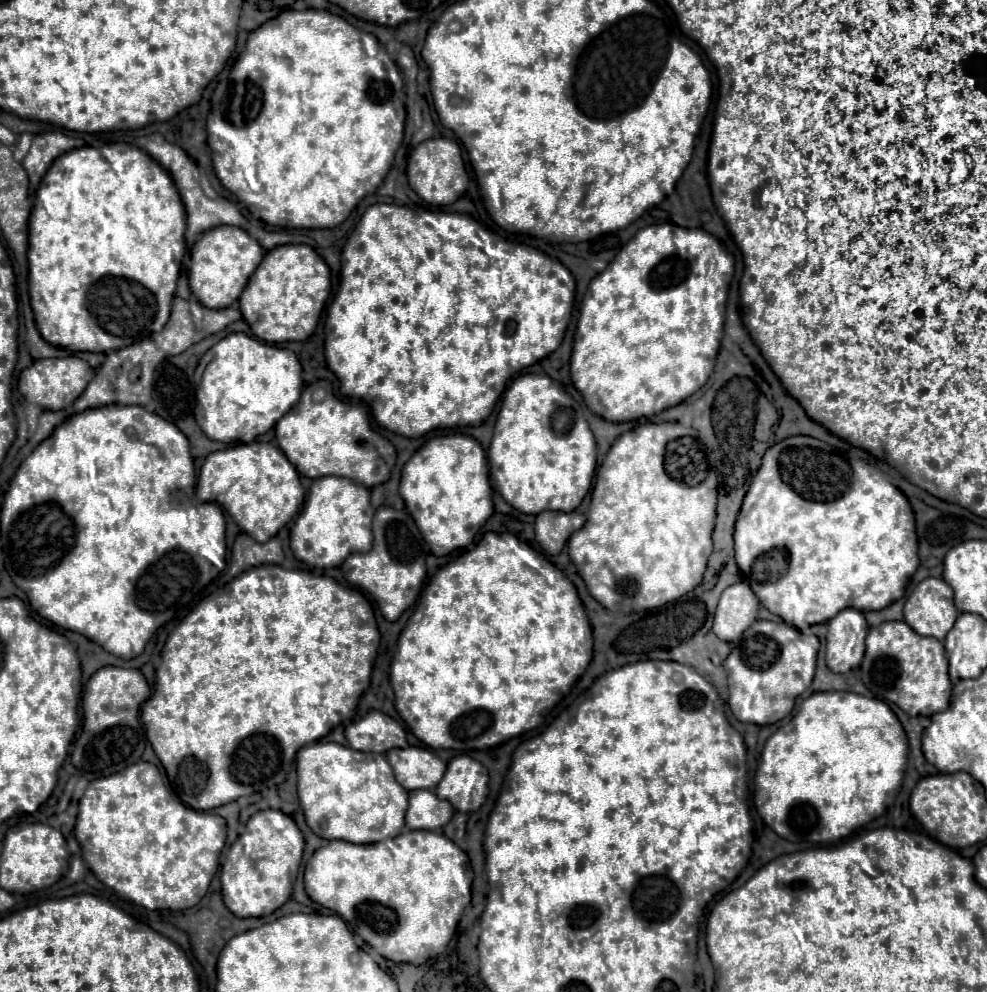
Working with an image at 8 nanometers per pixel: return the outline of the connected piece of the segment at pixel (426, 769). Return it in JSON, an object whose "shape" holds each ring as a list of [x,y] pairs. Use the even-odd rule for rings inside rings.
{"shape":[[[394,748],[386,754],[386,758],[398,784],[406,790],[434,790],[446,772],[446,762],[442,762],[430,748]]]}

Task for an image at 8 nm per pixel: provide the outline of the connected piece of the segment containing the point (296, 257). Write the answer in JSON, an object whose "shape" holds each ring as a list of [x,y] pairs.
{"shape":[[[286,244],[268,250],[238,302],[242,316],[250,324],[256,338],[280,344],[306,340],[314,332],[328,294],[330,270],[326,262],[306,244]]]}

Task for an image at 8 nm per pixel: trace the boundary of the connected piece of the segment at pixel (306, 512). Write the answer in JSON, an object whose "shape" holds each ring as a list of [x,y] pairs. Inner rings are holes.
{"shape":[[[322,476],[312,482],[304,508],[292,526],[292,552],[314,568],[340,566],[350,552],[368,552],[372,548],[372,516],[374,508],[368,488],[356,486],[344,476]]]}

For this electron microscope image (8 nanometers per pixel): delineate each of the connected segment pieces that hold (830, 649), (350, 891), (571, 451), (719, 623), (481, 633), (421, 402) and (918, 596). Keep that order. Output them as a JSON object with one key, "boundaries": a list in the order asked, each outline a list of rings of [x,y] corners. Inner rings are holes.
{"boundaries":[[[[846,608],[828,622],[826,636],[826,666],[832,672],[848,672],[860,666],[864,656],[864,640],[868,622],[860,610]]],[[[406,830],[384,842],[364,846],[330,840],[314,852],[304,870],[304,888],[310,900],[336,912],[352,932],[362,936],[362,940],[386,960],[408,962],[414,966],[422,966],[446,950],[464,908],[470,904],[472,880],[474,872],[466,852],[444,834],[422,830]]],[[[522,374],[504,392],[502,408],[498,412],[488,448],[488,464],[492,488],[516,510],[524,514],[538,514],[544,510],[572,512],[592,486],[592,476],[596,470],[596,442],[580,406],[566,392],[562,392],[552,378]]],[[[736,582],[728,586],[718,602],[714,616],[714,634],[724,642],[736,642],[738,636],[756,620],[760,602],[750,590],[748,582]]],[[[488,532],[484,538],[476,544],[476,548],[464,552],[460,558],[454,562],[446,564],[444,568],[438,570],[438,574],[428,582],[424,588],[418,606],[414,614],[410,616],[406,628],[400,634],[398,640],[398,654],[392,662],[392,672],[390,672],[390,684],[396,694],[394,706],[400,714],[400,718],[408,724],[408,728],[414,732],[418,740],[428,744],[430,748],[452,748],[452,750],[484,750],[484,748],[494,748],[514,736],[520,736],[524,732],[530,732],[540,726],[542,712],[554,708],[558,694],[566,692],[572,688],[572,684],[582,676],[586,670],[588,662],[592,658],[592,630],[590,622],[586,616],[586,610],[578,598],[578,592],[574,584],[564,576],[562,570],[558,570],[552,562],[548,562],[540,552],[536,552],[532,546],[526,542],[518,540],[514,534],[496,534]]],[[[374,204],[370,206],[362,220],[358,222],[354,234],[342,250],[342,282],[336,298],[328,308],[326,320],[326,362],[330,370],[338,376],[342,394],[362,398],[376,418],[376,422],[396,434],[418,438],[434,428],[452,428],[464,424],[480,424],[490,416],[496,400],[502,396],[506,381],[522,368],[528,368],[552,354],[562,338],[568,324],[568,312],[574,302],[574,278],[570,270],[546,256],[544,252],[500,237],[470,215],[452,212],[430,212],[430,210],[410,210],[406,206],[394,204]]],[[[940,578],[922,580],[904,604],[904,622],[922,636],[944,640],[958,616],[952,588]]]]}

